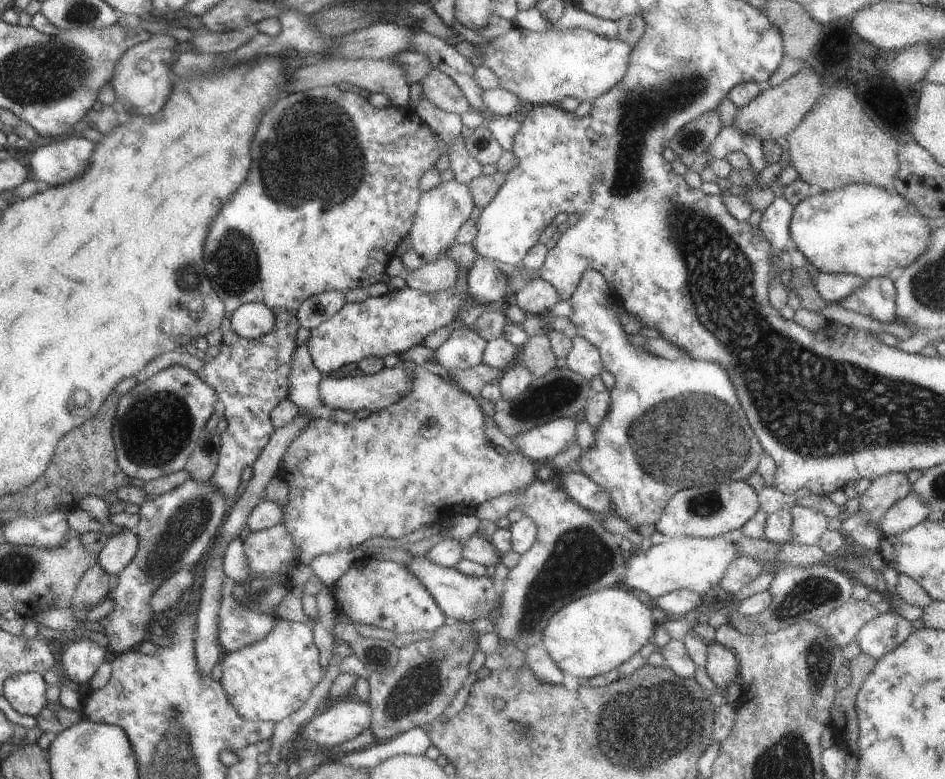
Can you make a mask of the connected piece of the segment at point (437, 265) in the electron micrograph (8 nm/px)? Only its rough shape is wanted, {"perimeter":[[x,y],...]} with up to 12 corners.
{"perimeter":[[442,256],[409,274],[408,287],[433,293],[456,287],[461,266]]}

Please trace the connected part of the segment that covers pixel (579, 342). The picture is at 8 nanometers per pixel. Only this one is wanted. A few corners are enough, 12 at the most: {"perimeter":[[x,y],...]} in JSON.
{"perimeter":[[573,338],[566,366],[588,380],[603,369],[596,346]]}

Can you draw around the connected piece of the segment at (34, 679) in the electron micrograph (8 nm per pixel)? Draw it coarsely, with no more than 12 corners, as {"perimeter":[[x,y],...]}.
{"perimeter":[[43,673],[6,679],[1,695],[16,712],[36,719],[50,706]]}

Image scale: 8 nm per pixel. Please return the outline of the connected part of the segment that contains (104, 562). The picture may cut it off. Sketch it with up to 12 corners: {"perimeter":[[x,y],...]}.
{"perimeter":[[124,529],[109,536],[97,565],[109,576],[124,570],[139,547]]}

